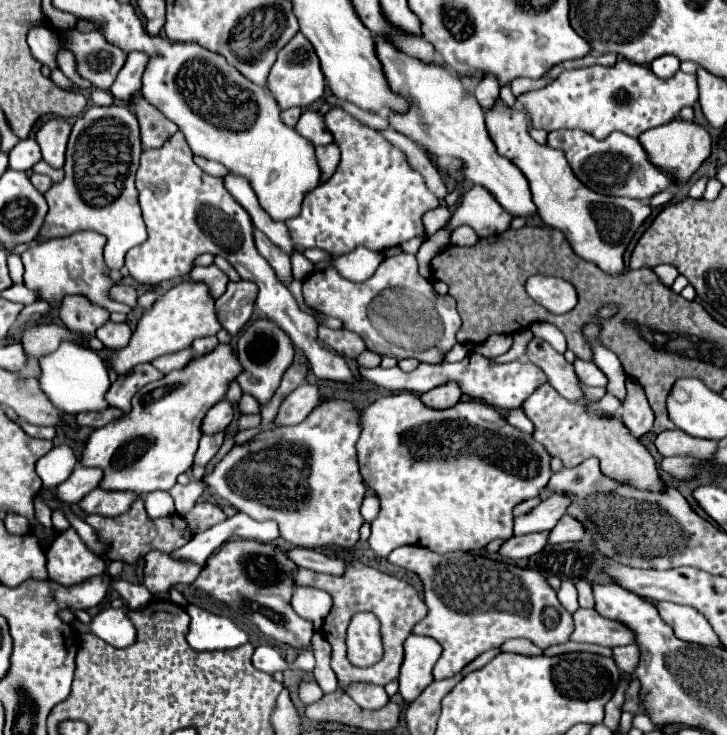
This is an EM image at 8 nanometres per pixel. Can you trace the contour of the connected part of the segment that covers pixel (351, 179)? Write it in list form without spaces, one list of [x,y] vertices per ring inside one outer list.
[[[341,108],[329,110],[325,124],[341,148],[341,162],[327,182],[305,196],[299,216],[285,222],[295,246],[299,250],[323,248],[343,256],[357,246],[381,252],[411,238],[427,240],[423,214],[437,208],[439,200],[427,188],[425,178],[409,166],[407,156],[397,146],[391,146],[381,132]]]

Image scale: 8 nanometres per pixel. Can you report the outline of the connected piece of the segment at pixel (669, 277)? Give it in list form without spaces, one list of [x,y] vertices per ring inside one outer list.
[[[661,264],[661,266],[655,266],[653,270],[655,270],[655,274],[661,278],[661,282],[663,282],[665,286],[671,286],[673,280],[679,276],[679,272],[677,272],[671,264]]]

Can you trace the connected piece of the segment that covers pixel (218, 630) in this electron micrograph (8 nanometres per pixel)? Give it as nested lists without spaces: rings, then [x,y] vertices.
[[[191,604],[187,608],[191,626],[187,642],[193,650],[227,650],[249,642],[249,634],[229,616],[219,616]]]

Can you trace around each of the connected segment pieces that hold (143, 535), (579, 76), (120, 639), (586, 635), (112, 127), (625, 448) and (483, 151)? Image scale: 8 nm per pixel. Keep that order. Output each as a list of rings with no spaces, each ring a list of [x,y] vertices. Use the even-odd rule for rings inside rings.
[[[141,498],[125,514],[119,514],[119,516],[113,516],[113,518],[91,514],[91,516],[85,516],[83,520],[87,524],[91,524],[99,532],[101,540],[105,540],[105,544],[109,546],[107,548],[107,558],[109,560],[123,560],[123,562],[129,562],[129,564],[135,564],[147,552],[157,550],[157,548],[159,550],[163,550],[163,548],[179,548],[179,542],[187,542],[187,538],[189,538],[187,526],[185,526],[181,516],[173,514],[173,516],[167,516],[167,518],[155,518],[153,520],[153,518],[147,516]]]
[[[619,60],[609,68],[591,66],[563,72],[545,88],[517,96],[517,102],[529,114],[533,128],[543,128],[547,132],[559,128],[579,128],[603,140],[613,130],[637,138],[645,130],[673,120],[683,106],[693,106],[697,96],[695,74],[685,74],[679,70],[671,78],[661,80],[647,66]]]
[[[129,606],[105,608],[89,626],[75,622],[75,628],[79,632],[91,632],[115,648],[127,648],[137,640],[137,628],[129,618]]]
[[[579,608],[573,614],[575,620],[575,632],[571,634],[571,640],[575,642],[593,642],[601,646],[625,646],[635,640],[635,634],[625,626],[619,624],[617,620],[607,620],[599,616],[595,610],[585,610]]]
[[[97,106],[91,108],[95,110],[85,110],[73,124],[73,136],[67,144],[67,162],[63,166],[63,182],[53,184],[53,188],[45,194],[49,212],[39,232],[39,240],[43,242],[47,238],[67,236],[79,230],[95,230],[107,236],[107,266],[111,270],[121,270],[127,250],[147,240],[135,188],[135,172],[139,168],[141,154],[139,124],[127,106],[109,106],[99,110]],[[113,154],[121,154],[121,170],[117,160],[113,160]]]
[[[543,384],[527,398],[527,402],[523,402],[523,410],[535,424],[533,438],[541,442],[551,456],[561,458],[563,466],[573,468],[583,460],[595,456],[601,462],[603,474],[615,478],[615,482],[631,484],[639,490],[663,492],[665,484],[659,478],[655,460],[643,442],[635,438],[627,426],[623,426],[619,416],[595,416],[587,404],[587,400],[571,402],[563,398],[555,388],[551,388],[551,384]]]
[[[379,36],[375,38],[375,48],[383,64],[389,86],[397,94],[401,94],[405,100],[411,102],[411,110],[407,114],[389,114],[387,116],[391,126],[397,132],[403,132],[409,138],[413,138],[417,144],[427,146],[441,160],[447,160],[447,158],[463,160],[465,176],[473,184],[485,186],[497,198],[497,202],[513,216],[533,214],[537,208],[531,200],[527,178],[515,164],[511,164],[509,160],[497,154],[495,144],[491,142],[487,128],[485,128],[483,110],[479,102],[475,100],[475,96],[465,92],[461,80],[453,72],[441,66],[427,66],[419,62],[417,58],[397,52],[397,48],[393,48],[389,42],[385,42]]]

